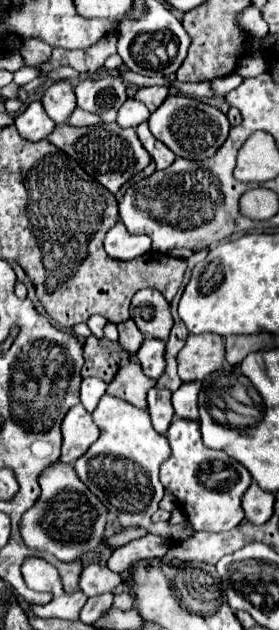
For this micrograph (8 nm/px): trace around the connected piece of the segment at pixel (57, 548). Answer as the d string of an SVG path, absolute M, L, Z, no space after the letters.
M61 460L45 468L45 472L39 476L39 486L41 496L37 498L37 504L33 504L33 508L23 514L19 524L23 542L33 550L53 554L61 562L81 560L83 556L93 552L101 544L105 532L105 504L97 496L93 496L89 488L85 488L75 468L71 464L63 464Z

